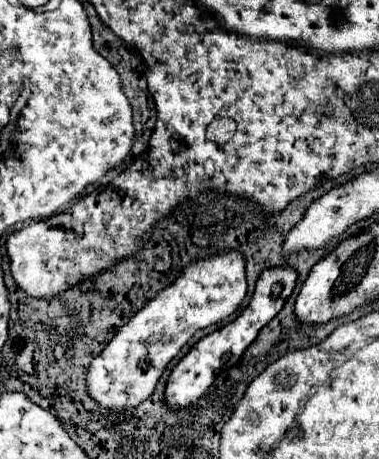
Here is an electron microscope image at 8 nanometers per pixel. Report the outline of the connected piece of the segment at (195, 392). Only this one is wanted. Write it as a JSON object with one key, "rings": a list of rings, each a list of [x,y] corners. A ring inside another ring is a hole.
{"rings":[[[275,266],[275,268],[269,268],[269,270],[263,270],[259,280],[257,280],[257,288],[255,288],[255,294],[249,302],[249,306],[229,324],[225,324],[223,328],[207,334],[205,338],[201,338],[185,358],[181,358],[177,362],[177,366],[173,368],[169,380],[167,380],[167,390],[165,390],[165,400],[167,400],[167,406],[171,408],[181,408],[181,406],[187,406],[189,402],[195,402],[197,398],[201,398],[201,394],[205,394],[205,390],[213,384],[215,376],[225,368],[223,364],[223,354],[233,354],[235,360],[245,352],[245,348],[257,338],[259,330],[283,308],[285,300],[291,296],[295,284],[297,284],[297,270],[291,268],[291,266]],[[275,282],[283,282],[285,288],[281,292],[281,296],[277,300],[271,298],[271,286]]]}

